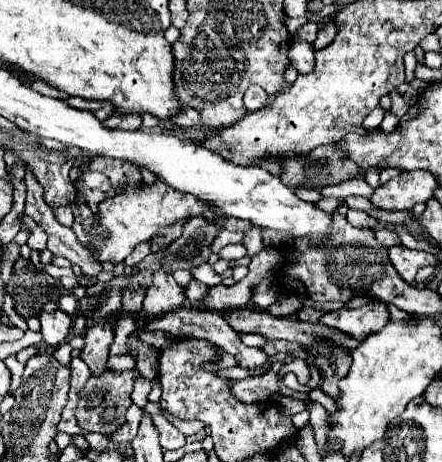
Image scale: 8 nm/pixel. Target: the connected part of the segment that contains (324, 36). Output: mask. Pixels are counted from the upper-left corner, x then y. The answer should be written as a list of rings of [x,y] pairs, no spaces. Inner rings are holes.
[[[328,21],[328,23],[324,23],[324,25],[320,27],[320,31],[318,31],[318,37],[316,37],[316,41],[312,43],[312,45],[314,45],[314,49],[316,49],[316,51],[320,51],[322,47],[328,47],[328,45],[332,43],[334,35],[336,35],[336,25],[334,25],[334,21]]]

